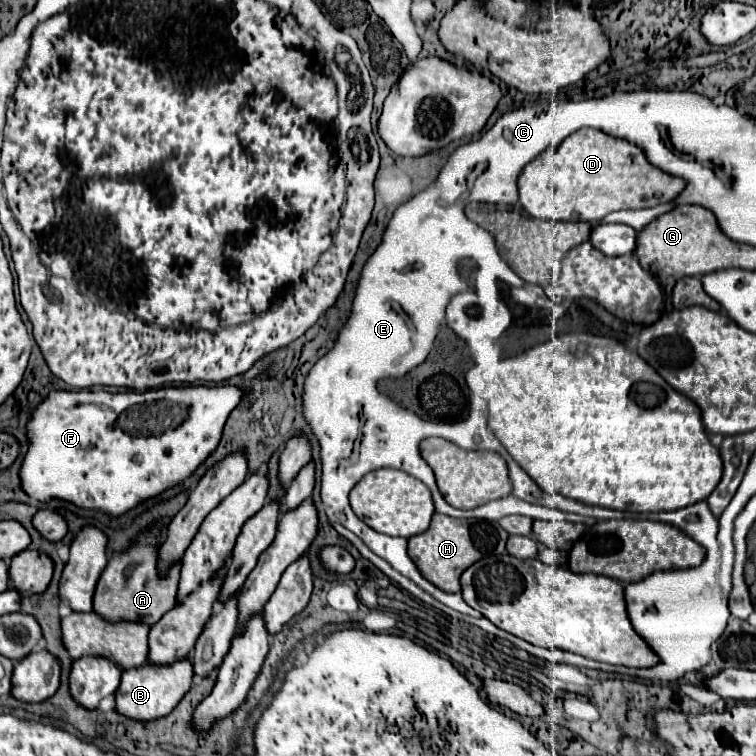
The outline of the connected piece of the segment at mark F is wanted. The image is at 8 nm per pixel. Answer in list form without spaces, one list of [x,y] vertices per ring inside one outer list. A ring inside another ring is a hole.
[[[163,387],[145,393],[125,391],[51,391],[37,403],[27,421],[29,449],[23,457],[19,479],[21,489],[47,503],[51,499],[73,503],[81,509],[101,511],[109,517],[119,517],[139,503],[153,499],[167,489],[181,485],[199,465],[217,449],[223,425],[229,413],[239,405],[241,391],[237,387]]]

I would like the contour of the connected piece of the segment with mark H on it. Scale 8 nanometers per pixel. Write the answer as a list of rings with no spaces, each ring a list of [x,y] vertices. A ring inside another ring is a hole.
[[[435,513],[431,517],[431,525],[429,525],[429,529],[425,533],[419,533],[415,537],[409,537],[407,553],[409,553],[411,561],[417,565],[419,573],[427,581],[431,581],[435,587],[439,587],[441,591],[447,591],[447,593],[461,591],[461,585],[459,585],[461,573],[469,565],[473,565],[475,561],[481,559],[481,553],[471,543],[467,521],[453,519],[453,517],[439,515],[439,513]]]

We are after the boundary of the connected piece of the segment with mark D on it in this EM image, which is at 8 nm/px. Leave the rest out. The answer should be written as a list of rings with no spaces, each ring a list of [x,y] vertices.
[[[579,129],[557,147],[553,157],[547,157],[547,153],[535,157],[519,173],[517,183],[519,203],[531,217],[547,221],[587,221],[591,225],[613,211],[669,203],[685,187],[683,179],[649,165],[639,147],[597,129]]]

